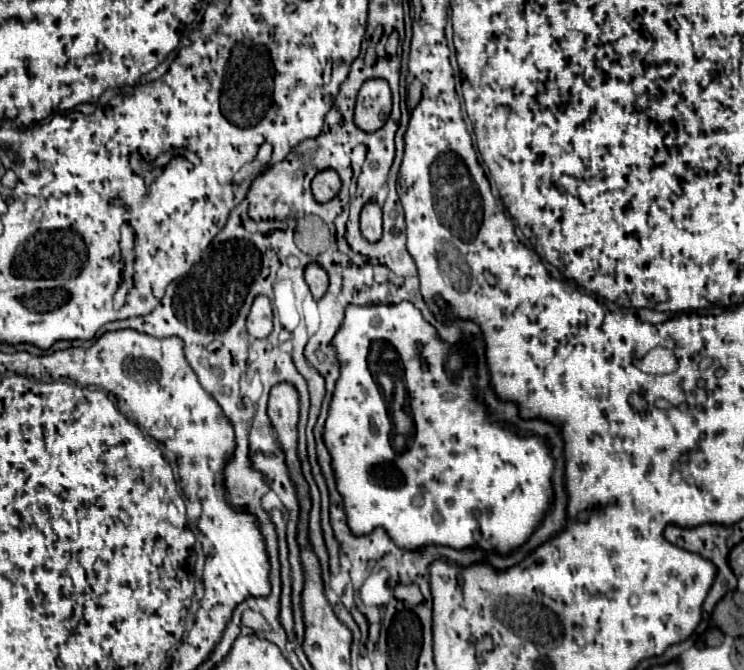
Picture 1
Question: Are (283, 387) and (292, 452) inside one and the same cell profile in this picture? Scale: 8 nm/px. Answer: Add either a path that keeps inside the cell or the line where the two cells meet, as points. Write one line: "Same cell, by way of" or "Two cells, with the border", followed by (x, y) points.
Same cell, by way of (286, 420)

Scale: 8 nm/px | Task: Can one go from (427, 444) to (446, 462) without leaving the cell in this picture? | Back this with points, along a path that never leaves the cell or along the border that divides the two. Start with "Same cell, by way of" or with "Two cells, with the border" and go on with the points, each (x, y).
Same cell, by way of (436, 448)

